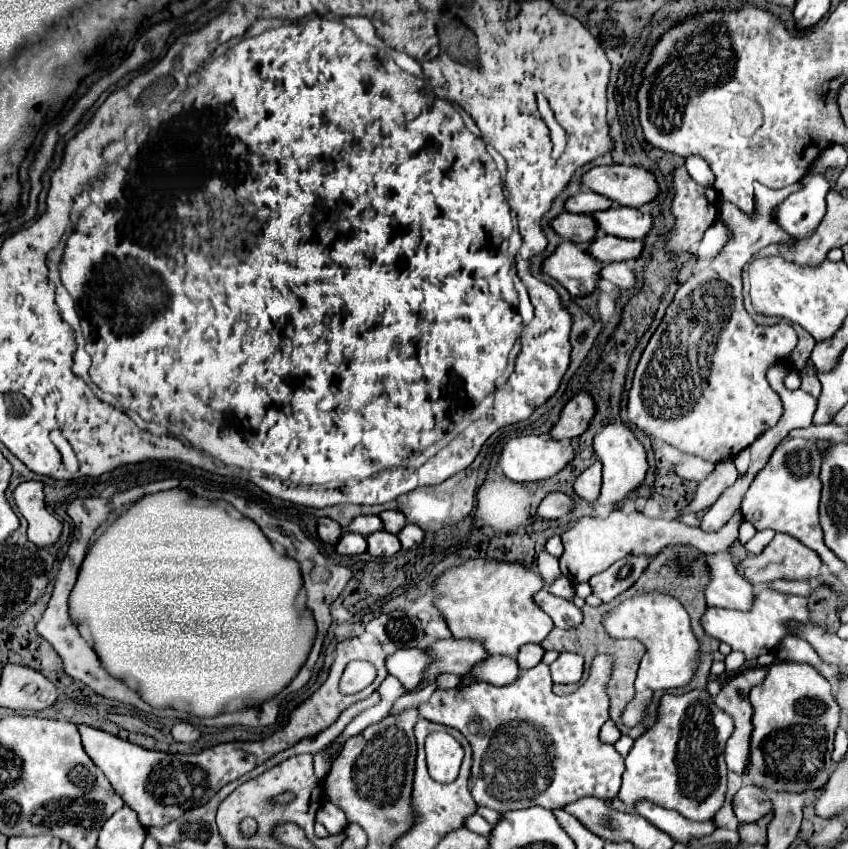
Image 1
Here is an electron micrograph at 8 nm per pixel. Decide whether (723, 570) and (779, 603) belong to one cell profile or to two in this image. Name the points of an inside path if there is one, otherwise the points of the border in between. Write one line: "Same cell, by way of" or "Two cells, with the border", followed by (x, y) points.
Two cells, with the border (708, 607), (712, 606), (717, 608), (730, 608), (744, 611), (751, 609), (754, 593), (756, 592), (757, 588)

